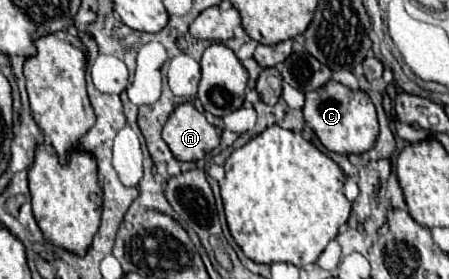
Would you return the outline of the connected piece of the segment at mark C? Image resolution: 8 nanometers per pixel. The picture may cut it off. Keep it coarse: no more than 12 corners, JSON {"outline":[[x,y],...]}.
{"outline":[[338,81],[306,93],[306,125],[334,153],[368,151],[374,103]]}

